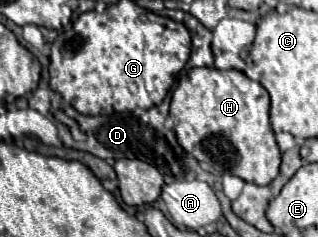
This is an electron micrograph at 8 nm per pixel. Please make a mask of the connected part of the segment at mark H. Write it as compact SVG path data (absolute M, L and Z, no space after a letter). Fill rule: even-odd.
M215 67L191 69L185 77L179 79L179 85L173 91L169 115L175 123L173 129L179 145L187 153L191 153L199 163L207 163L213 173L221 173L221 175L231 173L255 185L267 185L279 175L281 151L277 147L275 133L269 123L269 95L259 83L251 81L245 73L235 69L223 73Z

